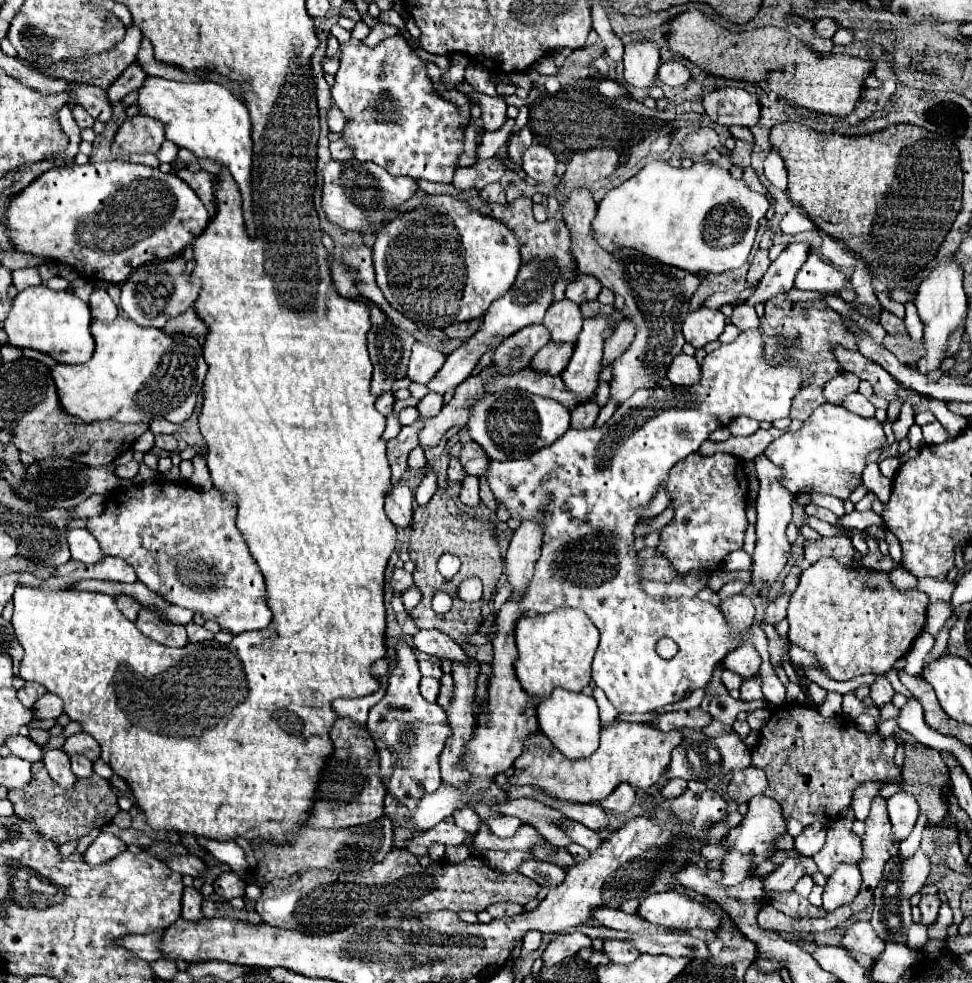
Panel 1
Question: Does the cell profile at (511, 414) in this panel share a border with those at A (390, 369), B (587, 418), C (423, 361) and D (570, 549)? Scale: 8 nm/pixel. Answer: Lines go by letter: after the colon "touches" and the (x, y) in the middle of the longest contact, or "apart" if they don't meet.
A: apart
B: touches (569, 418)
C: apart
D: touches (534, 452)

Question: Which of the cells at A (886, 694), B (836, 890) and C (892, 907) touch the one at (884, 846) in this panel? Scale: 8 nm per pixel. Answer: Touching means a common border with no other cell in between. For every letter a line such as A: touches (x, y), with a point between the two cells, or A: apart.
A: apart
B: touches (857, 893)
C: touches (881, 879)

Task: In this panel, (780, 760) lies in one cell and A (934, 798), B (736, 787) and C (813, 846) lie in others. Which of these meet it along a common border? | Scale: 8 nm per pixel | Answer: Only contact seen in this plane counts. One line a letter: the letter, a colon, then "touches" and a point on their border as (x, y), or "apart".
A: touches (901, 776)
B: touches (764, 773)
C: touches (816, 824)

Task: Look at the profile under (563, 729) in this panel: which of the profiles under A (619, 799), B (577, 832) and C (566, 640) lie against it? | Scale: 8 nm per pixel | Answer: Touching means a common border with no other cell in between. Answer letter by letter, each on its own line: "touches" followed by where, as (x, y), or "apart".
A: apart
B: apart
C: touches (561, 688)

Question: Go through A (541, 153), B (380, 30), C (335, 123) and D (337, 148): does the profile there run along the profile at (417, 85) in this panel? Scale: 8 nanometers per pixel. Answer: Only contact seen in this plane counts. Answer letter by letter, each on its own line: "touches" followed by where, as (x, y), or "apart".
A: apart
B: touches (380, 42)
C: touches (344, 117)
D: touches (348, 146)

